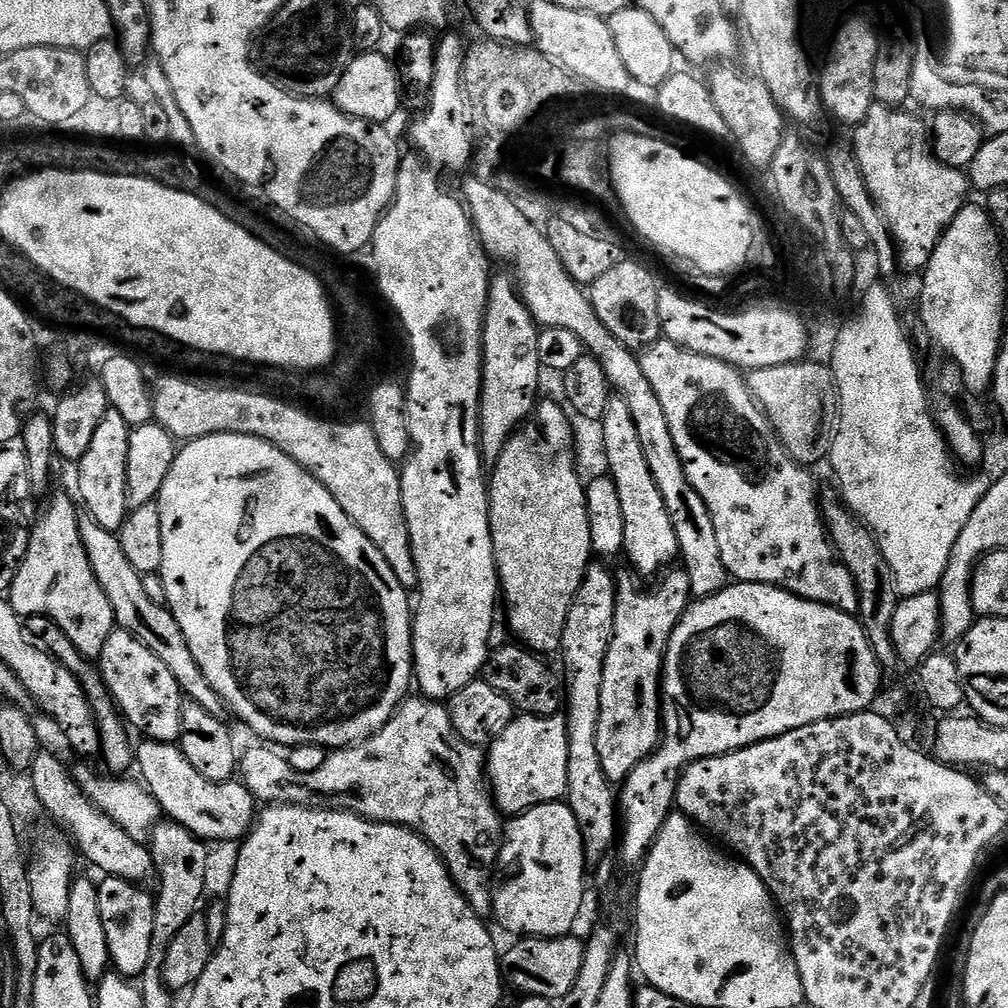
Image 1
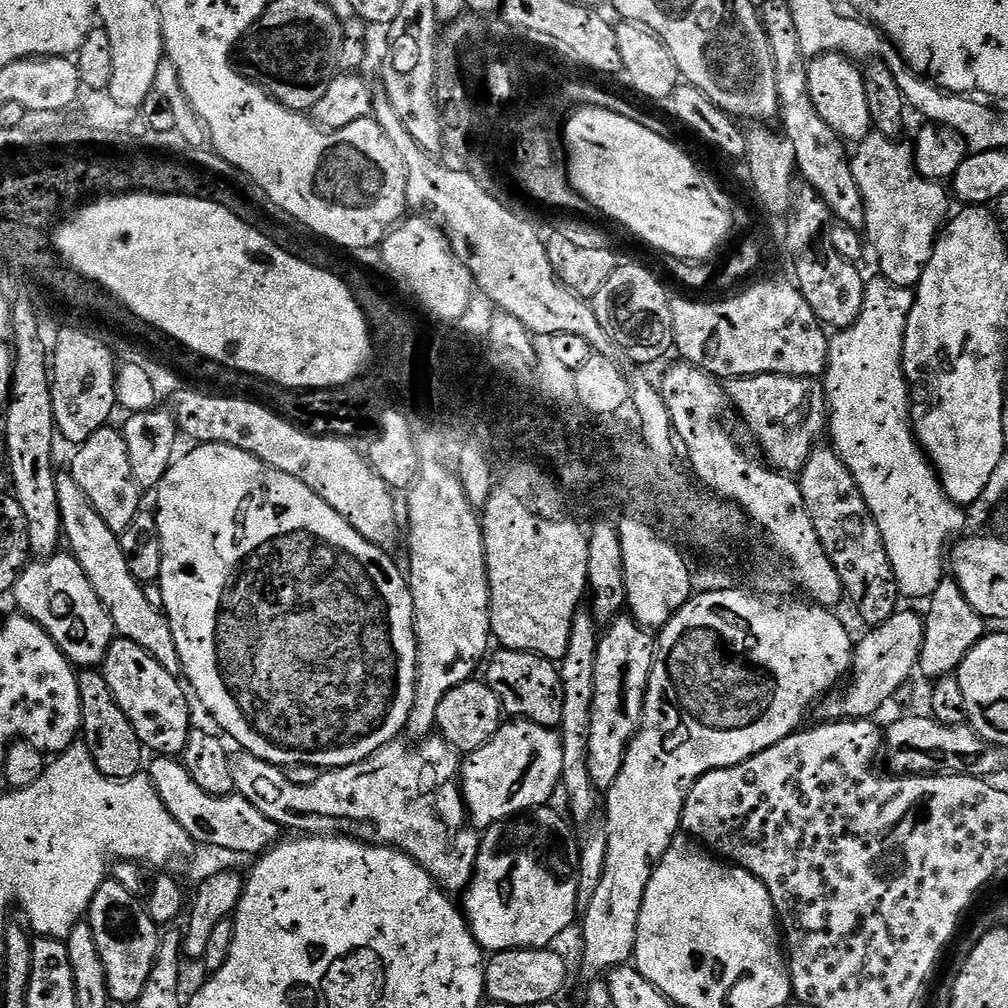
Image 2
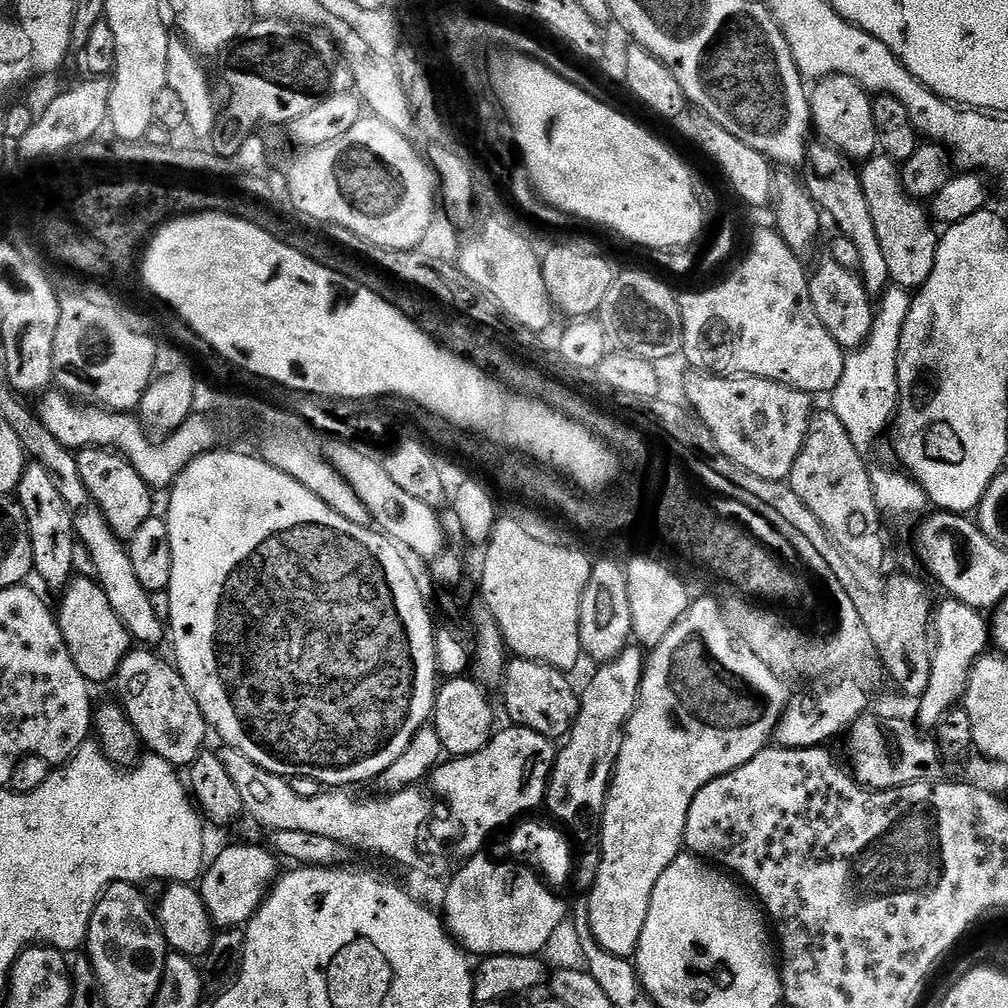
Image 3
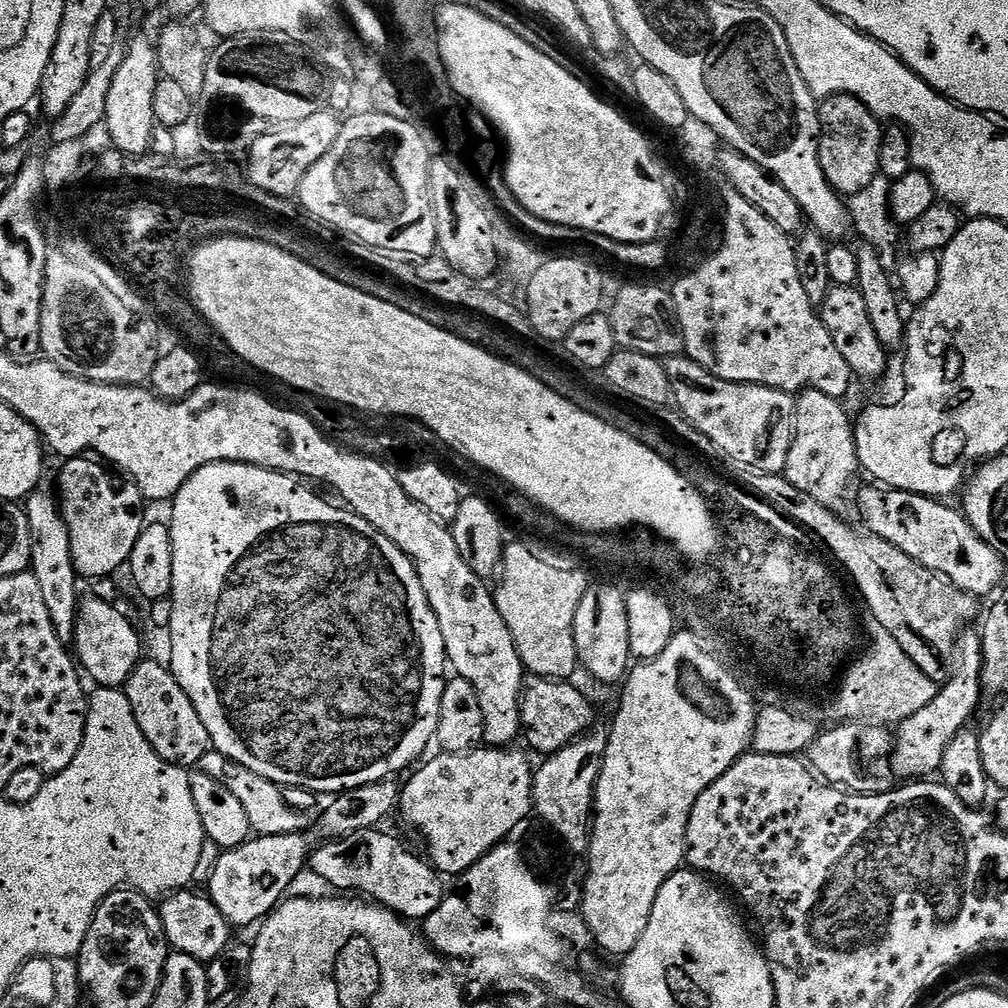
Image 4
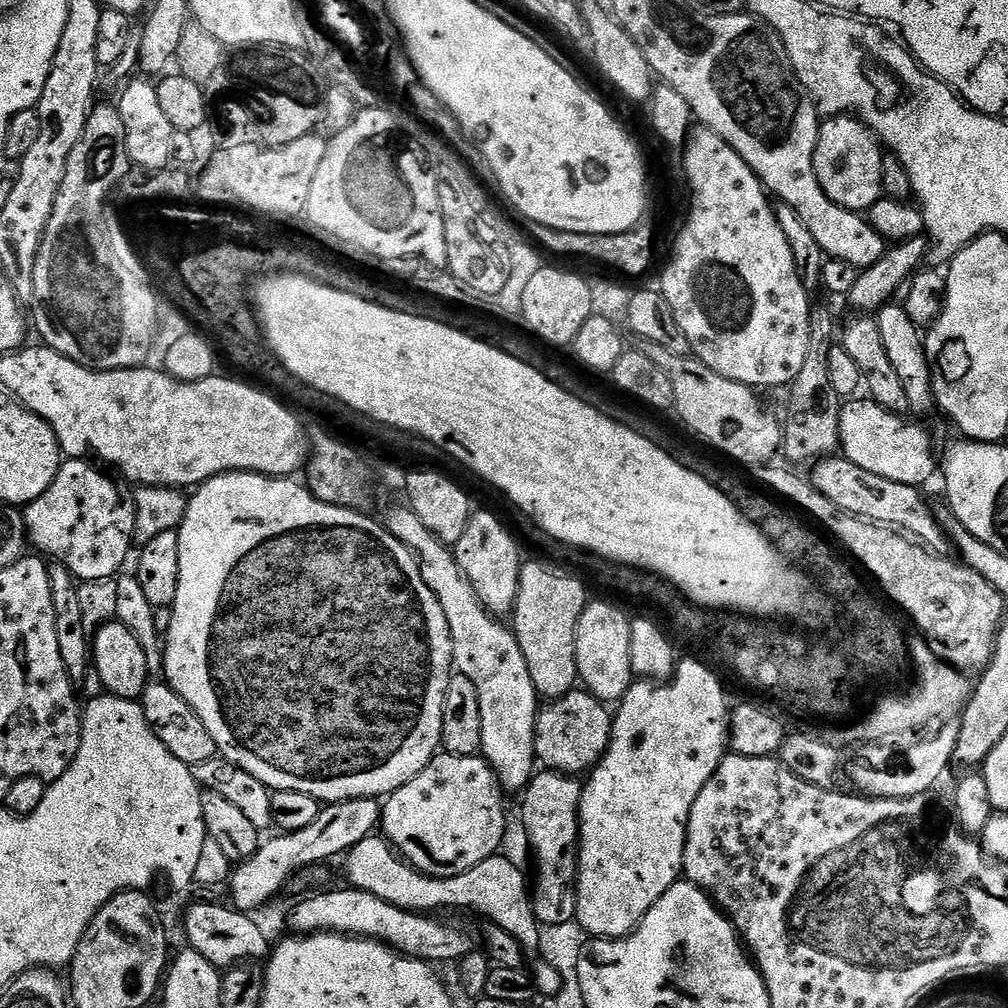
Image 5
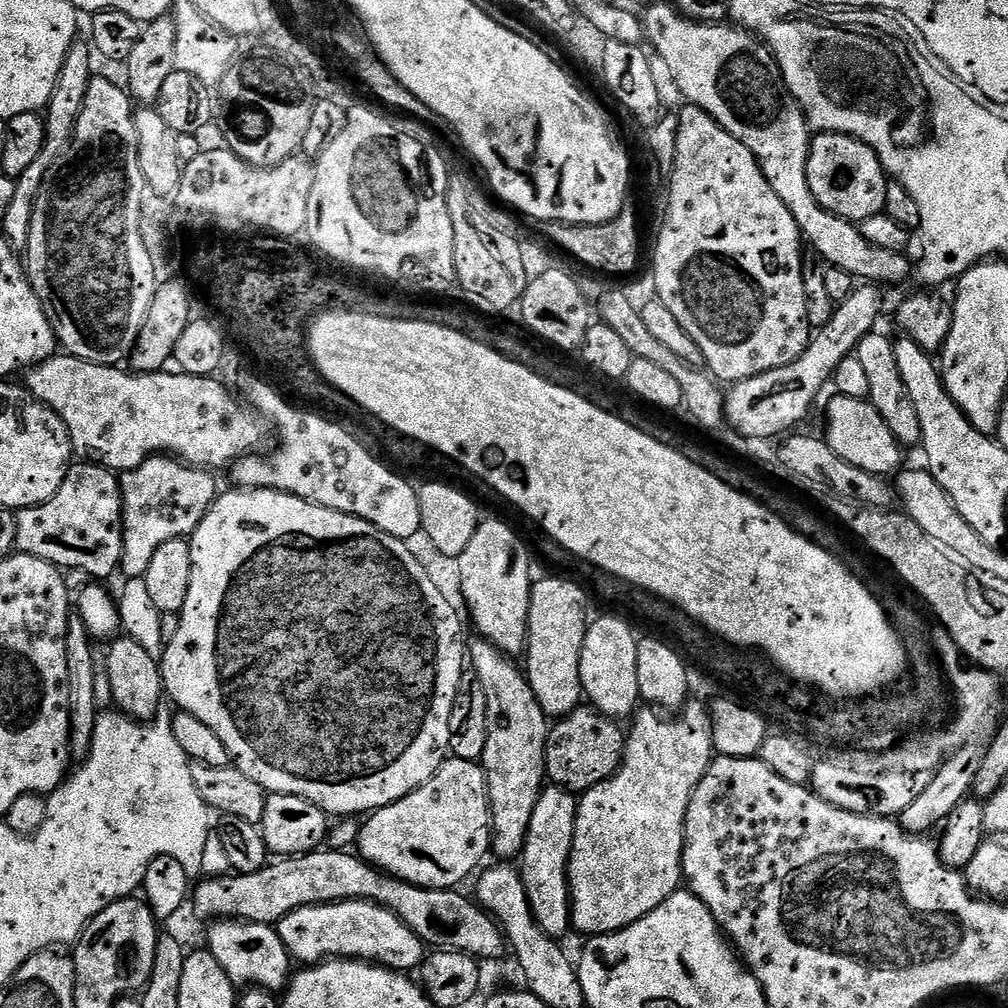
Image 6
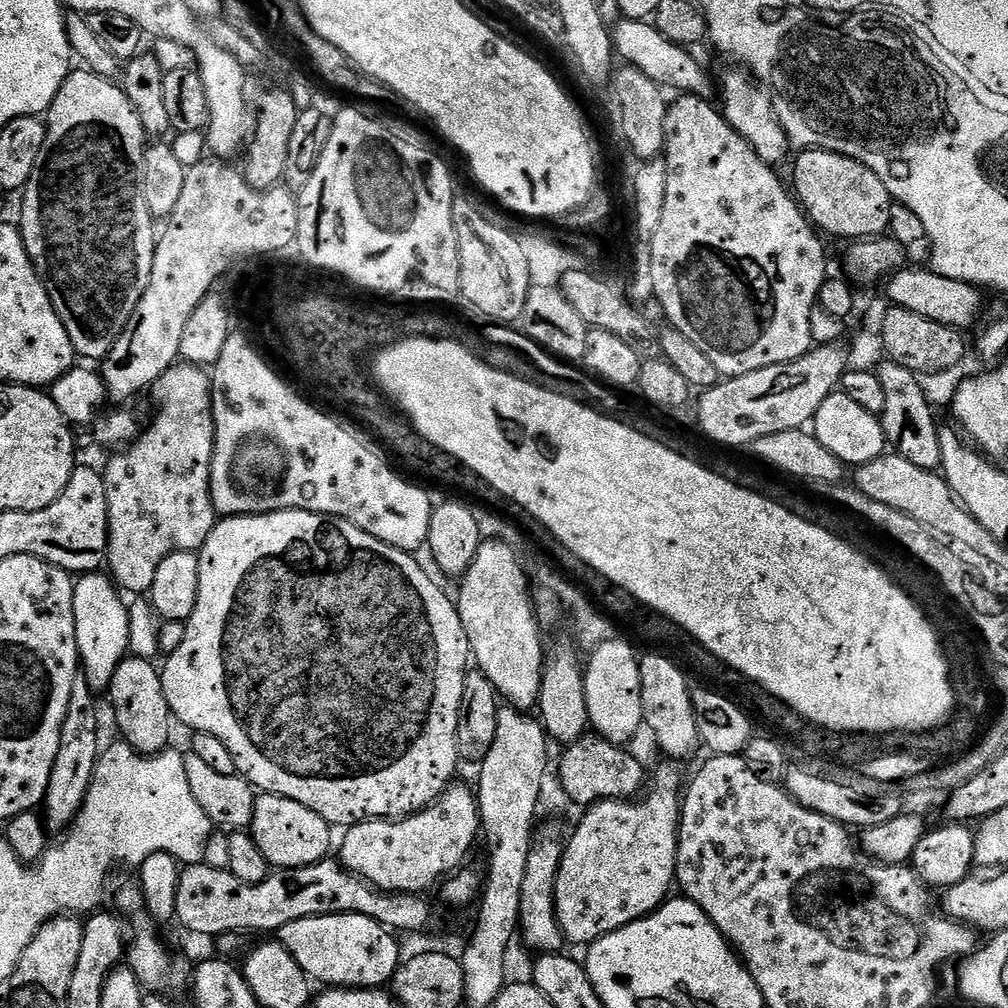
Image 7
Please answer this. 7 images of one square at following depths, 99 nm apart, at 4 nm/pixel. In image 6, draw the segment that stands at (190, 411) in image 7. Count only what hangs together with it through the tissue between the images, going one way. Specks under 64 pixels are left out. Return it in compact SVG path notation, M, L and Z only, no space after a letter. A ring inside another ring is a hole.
M168 454L149 456L134 470L119 477L124 519L124 556L119 571L139 581L154 558L154 550L165 542L191 537L216 501L218 487L211 471L194 468Z

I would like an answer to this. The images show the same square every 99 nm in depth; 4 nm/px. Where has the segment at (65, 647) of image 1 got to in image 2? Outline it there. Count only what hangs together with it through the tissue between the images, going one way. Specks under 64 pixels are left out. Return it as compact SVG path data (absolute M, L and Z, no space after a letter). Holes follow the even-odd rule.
M83 669L77 673L79 697L82 698L83 722L81 733L83 743L90 750L99 772L111 780L128 780L139 775L144 768L146 749L134 731L134 726L118 706L103 673L97 669Z

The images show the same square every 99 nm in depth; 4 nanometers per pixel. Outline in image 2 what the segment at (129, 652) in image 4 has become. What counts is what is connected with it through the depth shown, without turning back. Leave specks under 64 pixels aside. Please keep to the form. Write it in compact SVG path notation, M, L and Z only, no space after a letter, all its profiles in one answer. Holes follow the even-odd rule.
M57 554L29 563L16 579L15 596L20 607L17 609L48 631L73 665L81 669L103 665L116 636L116 627L106 606L94 594L90 578L86 578L82 566L71 554Z

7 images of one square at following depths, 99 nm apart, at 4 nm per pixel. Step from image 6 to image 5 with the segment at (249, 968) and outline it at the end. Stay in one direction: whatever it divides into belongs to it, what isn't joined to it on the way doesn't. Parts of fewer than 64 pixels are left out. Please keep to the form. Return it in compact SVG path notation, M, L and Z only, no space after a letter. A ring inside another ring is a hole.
M208 902L191 903L183 917L183 933L189 947L202 954L216 968L227 970L243 960L262 960L271 951L272 944L257 929L249 913L235 907Z

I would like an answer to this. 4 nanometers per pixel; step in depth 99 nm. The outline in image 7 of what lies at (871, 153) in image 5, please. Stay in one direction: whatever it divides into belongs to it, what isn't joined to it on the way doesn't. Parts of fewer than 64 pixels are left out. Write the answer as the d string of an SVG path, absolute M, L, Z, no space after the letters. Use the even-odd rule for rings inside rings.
M810 148L799 153L796 170L792 176L796 182L794 195L809 221L821 233L829 232L832 236L845 236L845 241L859 242L865 238L879 238L888 232L890 210L893 206L892 195L882 186L882 178L874 174L862 162L837 152L824 152L820 148Z

